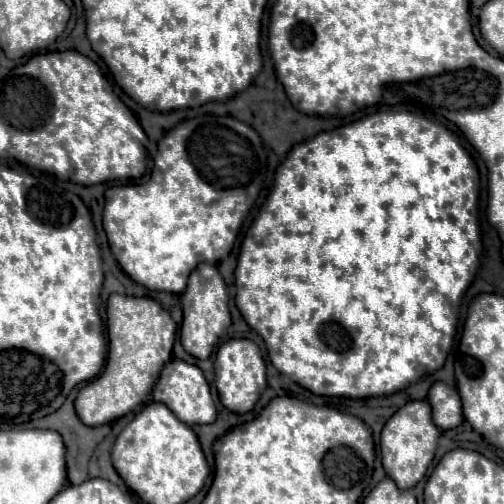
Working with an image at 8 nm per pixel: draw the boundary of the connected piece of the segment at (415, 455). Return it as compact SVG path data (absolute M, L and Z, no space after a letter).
M408 401L402 409L398 409L382 429L382 465L388 477L400 485L400 489L412 489L428 471L436 445L438 445L440 429L432 421L432 409L428 401Z

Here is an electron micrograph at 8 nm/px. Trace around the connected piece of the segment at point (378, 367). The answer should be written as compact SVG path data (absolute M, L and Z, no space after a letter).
M380 111L332 131L318 133L316 137L298 143L286 161L276 171L276 183L260 209L260 215L248 229L236 277L236 307L246 323L264 339L272 365L288 375L294 383L306 387L316 395L334 397L380 397L406 389L410 383L438 371L452 347L460 307L480 267L483 245L478 229L476 201L478 169L468 151L456 137L440 123L418 113L408 111Z

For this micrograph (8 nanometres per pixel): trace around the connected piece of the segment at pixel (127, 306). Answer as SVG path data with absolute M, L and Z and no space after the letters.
M110 295L108 313L108 363L104 373L80 389L76 413L84 425L96 427L128 415L154 389L164 363L172 357L176 323L158 301L150 297Z

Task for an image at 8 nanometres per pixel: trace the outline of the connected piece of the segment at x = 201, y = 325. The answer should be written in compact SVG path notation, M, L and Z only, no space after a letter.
M200 263L196 267L196 273L192 273L192 277L188 279L188 289L182 293L182 309L184 309L184 321L182 321L180 339L184 349L196 359L208 359L222 331L230 325L226 283L220 271L216 269L216 265Z

